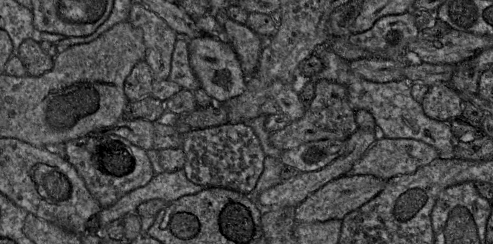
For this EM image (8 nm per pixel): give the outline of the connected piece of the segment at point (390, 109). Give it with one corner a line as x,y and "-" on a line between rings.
327,46
316,50
314,54
321,59
323,69
310,80
316,83
324,79
344,85
352,110
355,112
363,109
370,112
384,138
418,140
434,147
440,157
452,157
456,140
448,122
434,120
424,114
421,104
412,97
411,86
407,80
387,83
368,81
355,75
350,69
349,61
338,56

